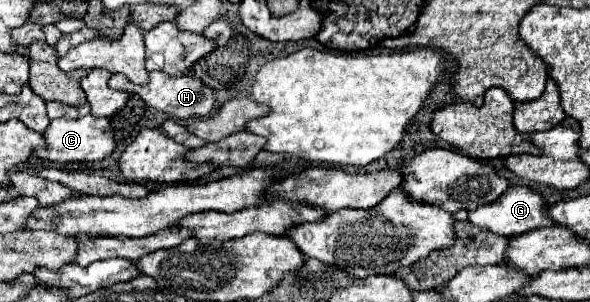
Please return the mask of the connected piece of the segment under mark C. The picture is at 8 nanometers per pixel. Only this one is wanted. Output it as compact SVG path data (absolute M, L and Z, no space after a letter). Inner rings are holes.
M86 115L82 119L54 119L50 121L48 129L44 131L46 139L46 149L38 149L36 155L54 163L70 163L70 161L82 161L82 163L92 163L92 161L102 161L112 151L116 149L116 139L114 139L114 129L110 125L110 119L106 117L94 117Z

